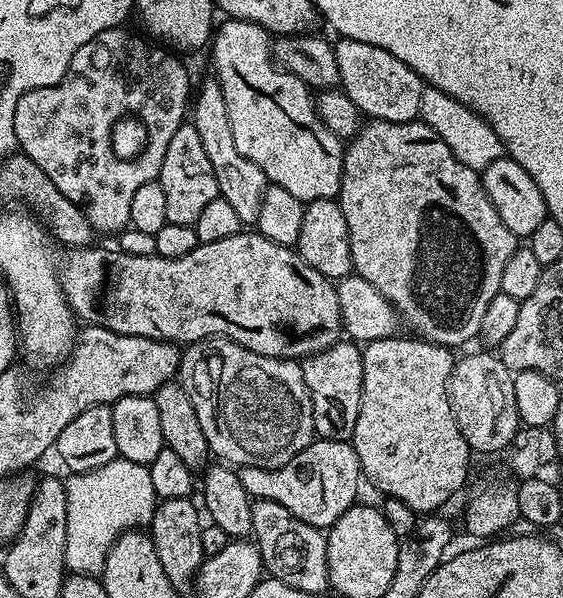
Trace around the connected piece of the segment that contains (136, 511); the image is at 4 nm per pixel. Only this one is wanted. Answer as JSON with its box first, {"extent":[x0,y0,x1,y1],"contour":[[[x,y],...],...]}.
{"extent":[65,456,158,576],"contour":[[[120,456],[103,468],[82,474],[70,473],[67,492],[67,552],[65,565],[72,573],[99,576],[105,567],[113,541],[124,531],[145,528],[157,511],[158,496],[151,485],[148,466],[140,466]]]}

